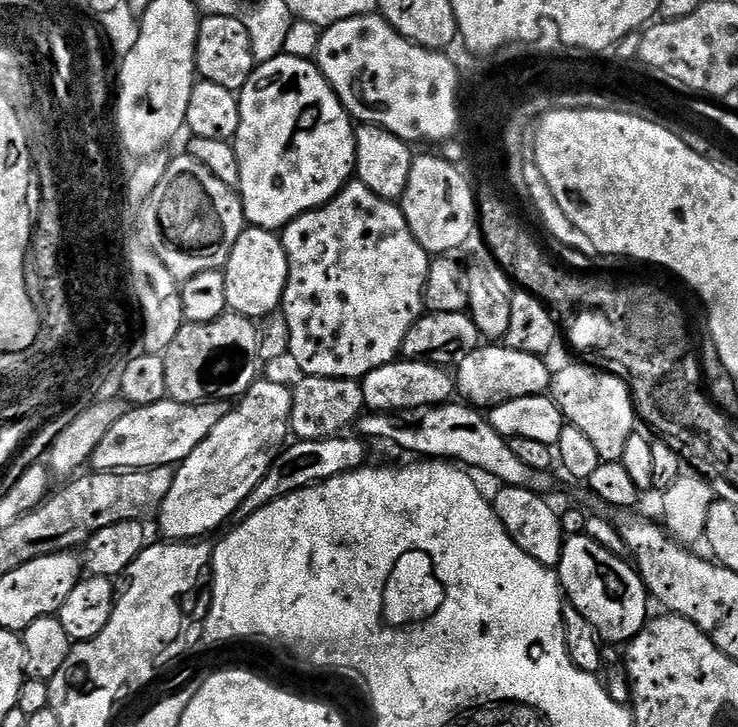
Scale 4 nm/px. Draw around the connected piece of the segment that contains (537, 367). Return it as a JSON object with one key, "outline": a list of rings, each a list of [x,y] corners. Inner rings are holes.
{"outline":[[[481,346],[455,365],[455,391],[464,395],[461,397],[467,403],[481,410],[490,410],[495,404],[510,402],[514,398],[542,396],[551,389],[554,375],[547,362],[543,356],[522,353],[507,346]]]}

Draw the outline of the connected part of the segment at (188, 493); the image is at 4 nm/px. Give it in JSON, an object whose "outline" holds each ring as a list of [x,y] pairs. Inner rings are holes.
{"outline":[[[257,379],[256,383],[244,393],[237,408],[233,407],[210,430],[210,434],[190,455],[176,468],[176,477],[170,486],[170,494],[162,502],[158,513],[160,532],[165,541],[199,540],[207,537],[208,532],[220,528],[229,519],[235,517],[238,506],[242,506],[242,498],[262,482],[266,470],[274,462],[279,452],[283,452],[290,440],[290,410],[292,409],[292,388],[279,384],[276,380]]]}

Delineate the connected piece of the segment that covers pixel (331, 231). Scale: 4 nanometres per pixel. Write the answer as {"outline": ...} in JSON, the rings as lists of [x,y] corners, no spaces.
{"outline":[[[353,178],[333,200],[291,220],[282,230],[282,239],[288,259],[288,281],[284,291],[282,310],[286,314],[286,323],[290,325],[288,356],[301,368],[299,371],[306,376],[362,381],[364,376],[370,374],[372,370],[377,370],[378,367],[395,361],[401,355],[406,342],[406,334],[410,334],[410,326],[414,326],[414,322],[418,322],[418,318],[423,316],[426,311],[424,287],[430,263],[429,252],[420,245],[418,238],[414,238],[414,234],[410,234],[410,226],[406,222],[404,211],[400,209],[399,203],[378,198],[378,194],[374,194],[374,190],[366,190],[363,182]]]}

